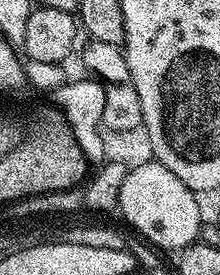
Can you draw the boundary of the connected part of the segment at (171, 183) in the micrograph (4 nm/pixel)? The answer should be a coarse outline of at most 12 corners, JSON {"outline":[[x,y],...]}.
{"outline":[[155,159],[130,168],[117,203],[151,244],[199,238],[197,194]]}

